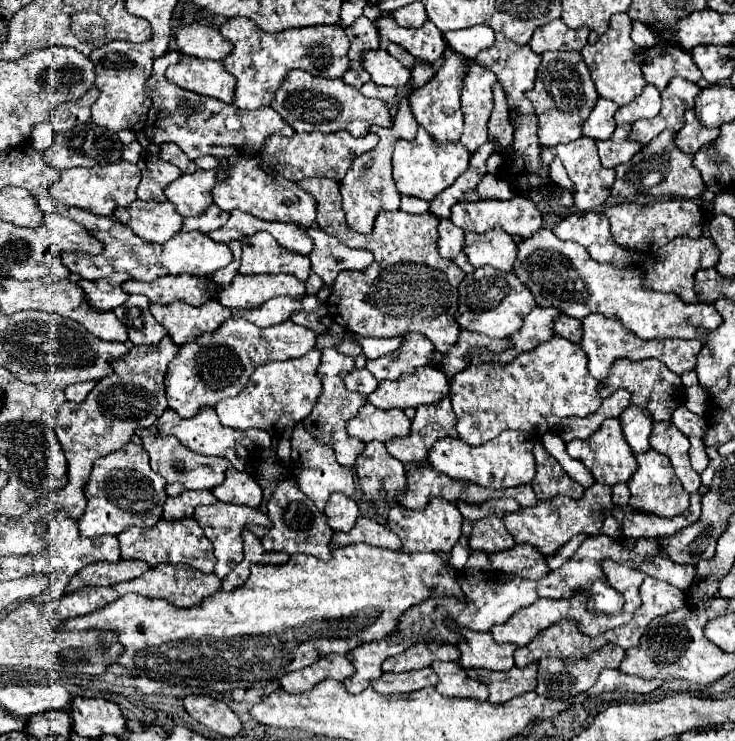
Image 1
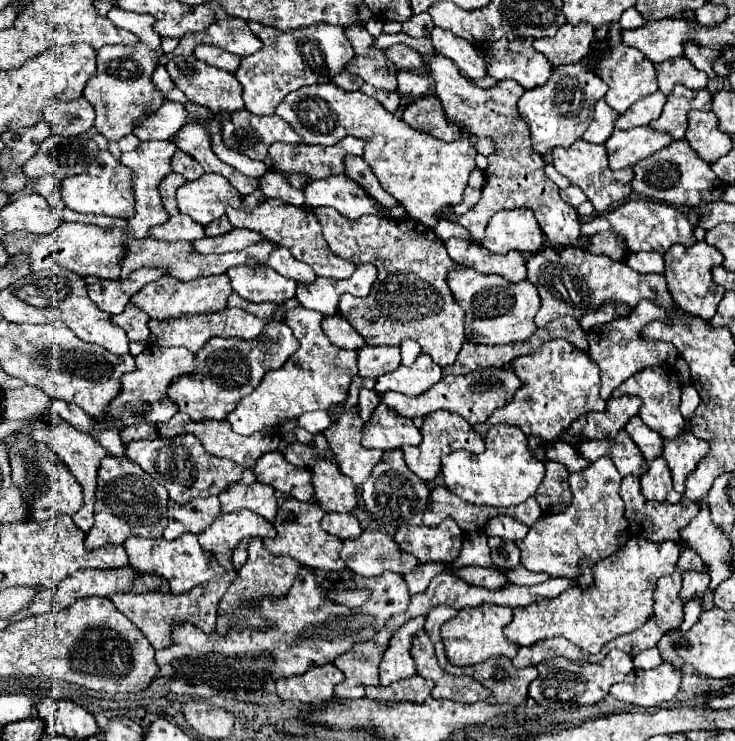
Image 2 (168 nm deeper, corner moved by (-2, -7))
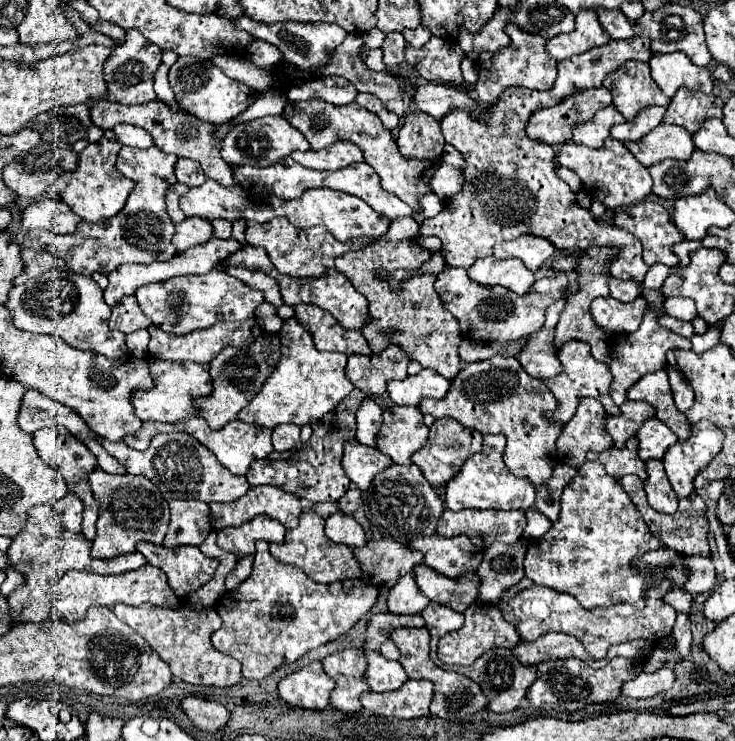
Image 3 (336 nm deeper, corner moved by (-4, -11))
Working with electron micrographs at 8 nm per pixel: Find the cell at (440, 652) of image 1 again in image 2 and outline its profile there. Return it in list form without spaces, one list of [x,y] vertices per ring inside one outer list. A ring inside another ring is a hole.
[[[414,617],[392,635],[380,663],[380,685],[390,685],[394,681],[416,675],[416,665],[410,657],[410,645],[412,637],[422,627],[424,627],[424,617]]]

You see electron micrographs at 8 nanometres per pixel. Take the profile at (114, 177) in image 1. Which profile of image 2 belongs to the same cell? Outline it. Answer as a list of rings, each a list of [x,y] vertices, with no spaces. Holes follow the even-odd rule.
[[[96,151],[96,159],[78,175],[70,175],[62,181],[64,203],[78,213],[108,215],[118,219],[128,219],[134,213],[134,191],[132,191],[132,171],[124,167],[110,151]]]

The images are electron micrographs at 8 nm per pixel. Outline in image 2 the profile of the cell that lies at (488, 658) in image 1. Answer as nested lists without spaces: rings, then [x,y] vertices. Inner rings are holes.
[[[500,605],[464,607],[458,613],[458,617],[442,625],[442,641],[448,661],[456,667],[464,667],[464,665],[476,665],[480,661],[486,661],[492,655],[506,655],[512,659],[518,647],[516,643],[504,639],[504,631],[502,631],[510,621],[512,621],[512,609],[508,607],[500,607]]]

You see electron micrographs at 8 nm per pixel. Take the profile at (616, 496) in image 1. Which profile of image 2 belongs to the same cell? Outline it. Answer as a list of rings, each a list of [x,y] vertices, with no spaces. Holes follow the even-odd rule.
[[[628,475],[622,479],[622,487],[620,487],[620,495],[626,503],[626,515],[630,521],[630,533],[632,535],[640,535],[644,539],[662,543],[662,541],[674,541],[680,543],[680,529],[684,529],[700,511],[700,503],[688,499],[686,495],[680,499],[680,503],[676,505],[668,505],[668,503],[656,503],[656,501],[648,501],[644,499],[644,495],[640,495],[640,481],[634,475]]]

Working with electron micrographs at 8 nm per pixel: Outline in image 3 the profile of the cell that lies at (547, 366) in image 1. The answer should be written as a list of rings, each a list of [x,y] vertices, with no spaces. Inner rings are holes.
[[[570,341],[570,343],[566,343],[566,345],[558,351],[558,359],[560,359],[560,363],[562,363],[562,373],[556,375],[556,377],[544,379],[546,387],[552,391],[552,395],[554,395],[556,401],[558,401],[556,411],[552,411],[552,413],[546,415],[552,423],[566,425],[566,423],[574,417],[574,413],[576,413],[576,409],[578,409],[578,405],[580,405],[580,401],[582,401],[584,397],[594,397],[594,399],[598,399],[598,401],[604,405],[604,411],[606,411],[608,415],[620,415],[620,409],[614,405],[614,401],[610,399],[610,393],[608,393],[610,383],[612,383],[610,369],[608,369],[606,363],[600,363],[600,361],[596,361],[596,359],[590,355],[590,345],[588,345],[588,343],[582,343],[582,341]]]

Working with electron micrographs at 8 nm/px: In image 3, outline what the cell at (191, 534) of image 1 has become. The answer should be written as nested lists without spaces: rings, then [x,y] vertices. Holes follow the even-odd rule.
[[[138,543],[136,551],[146,557],[148,565],[154,565],[168,575],[168,583],[178,599],[184,599],[206,585],[218,567],[216,559],[206,557],[194,545],[166,549],[164,545]]]

